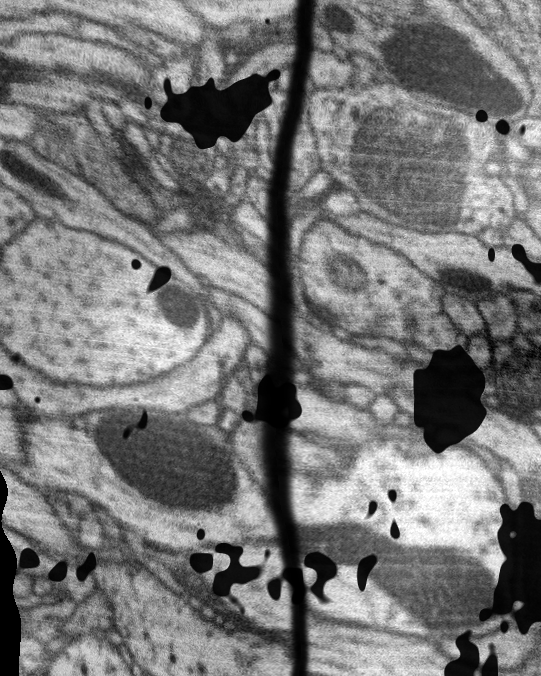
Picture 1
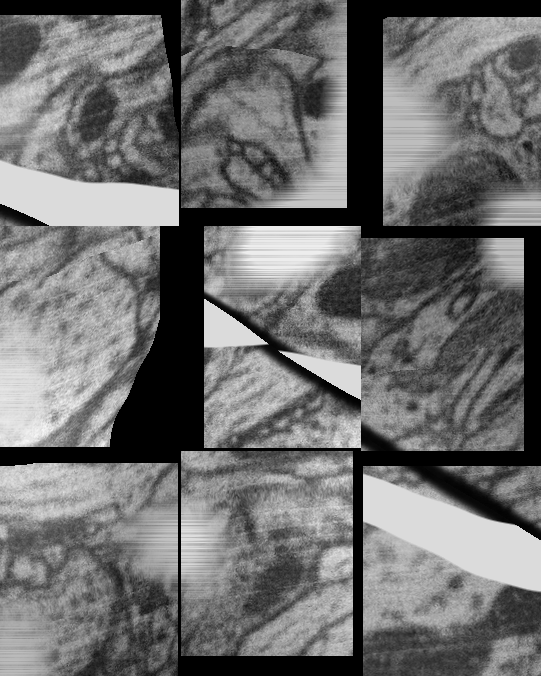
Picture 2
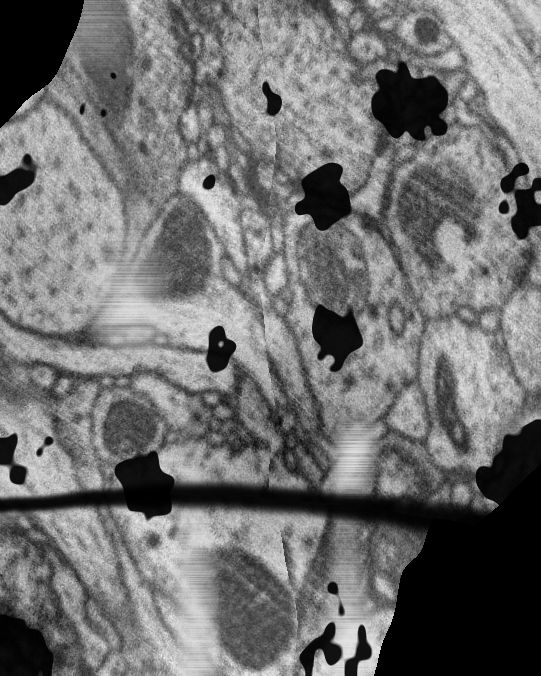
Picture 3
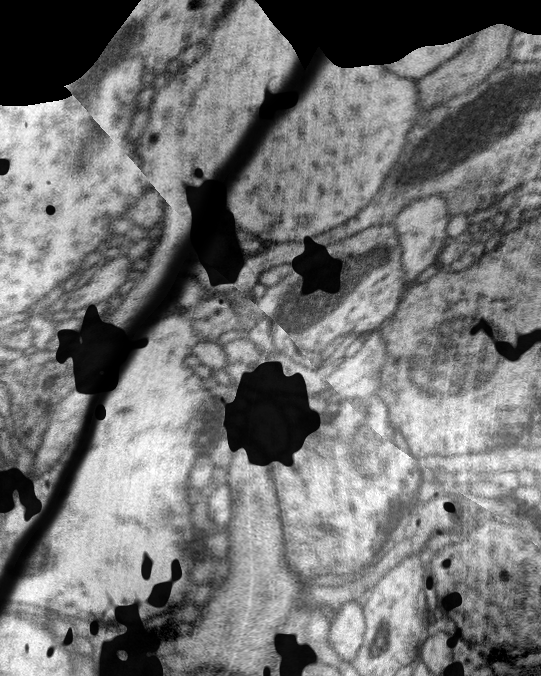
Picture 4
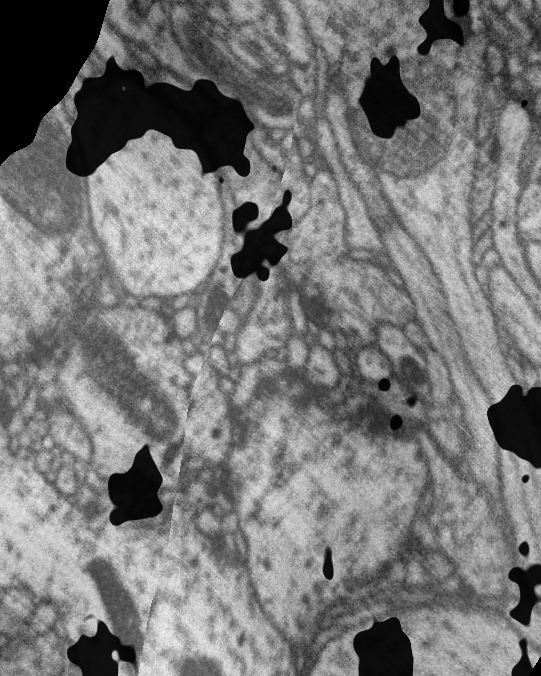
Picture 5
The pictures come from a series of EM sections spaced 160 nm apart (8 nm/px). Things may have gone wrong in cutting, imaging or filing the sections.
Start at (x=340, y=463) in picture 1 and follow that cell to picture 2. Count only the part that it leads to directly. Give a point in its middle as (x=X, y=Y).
(x=215, y=236)

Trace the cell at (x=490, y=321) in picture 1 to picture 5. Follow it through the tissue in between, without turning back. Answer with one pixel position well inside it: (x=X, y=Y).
(x=534, y=340)

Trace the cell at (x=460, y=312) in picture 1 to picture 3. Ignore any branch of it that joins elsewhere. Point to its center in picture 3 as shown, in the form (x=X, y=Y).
(x=408, y=416)

